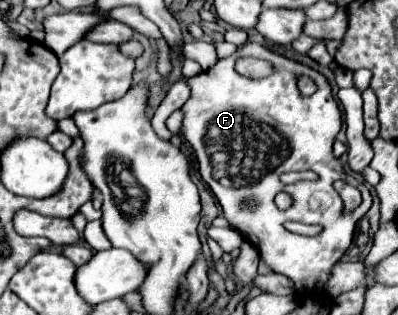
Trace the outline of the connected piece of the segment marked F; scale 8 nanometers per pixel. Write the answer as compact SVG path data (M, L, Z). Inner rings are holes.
M244 44L228 58L218 60L214 68L200 72L194 78L184 78L184 82L190 86L192 96L182 106L184 120L180 134L190 142L198 160L198 172L218 198L224 218L244 236L246 242L256 246L260 258L274 272L288 276L298 292L314 288L322 290L330 278L332 266L352 244L356 222L372 206L370 190L350 174L350 184L362 192L360 212L336 212L334 220L330 220L318 236L302 240L294 238L294 234L284 228L288 216L286 212L276 210L274 196L284 190L280 174L292 170L314 170L320 180L348 180L348 172L340 158L332 154L332 144L340 132L342 118L328 80L320 72L278 56L260 44ZM240 56L268 60L274 66L274 72L262 80L242 78L234 72L234 62ZM300 76L312 78L318 86L308 98L298 94L296 82ZM262 108L274 108L274 116ZM244 202L252 202L254 208L246 210Z

